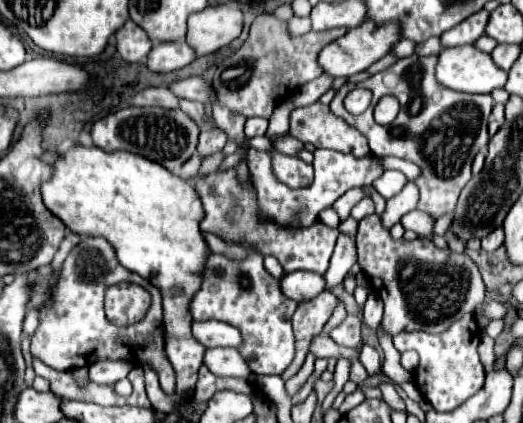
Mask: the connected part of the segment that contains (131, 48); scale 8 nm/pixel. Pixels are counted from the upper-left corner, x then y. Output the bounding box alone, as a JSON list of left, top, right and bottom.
[116,20,152,62]

